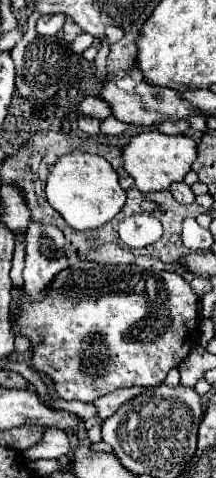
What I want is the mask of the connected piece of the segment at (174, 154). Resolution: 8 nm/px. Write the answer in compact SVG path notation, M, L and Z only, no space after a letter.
M157 130L153 132L141 132L137 134L127 148L123 150L123 164L129 176L135 180L135 186L141 192L153 192L153 190L167 190L171 182L181 182L185 174L191 170L191 164L197 158L197 142L187 134L161 134Z

